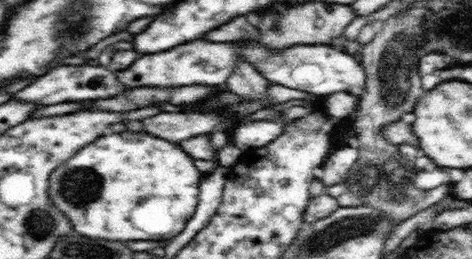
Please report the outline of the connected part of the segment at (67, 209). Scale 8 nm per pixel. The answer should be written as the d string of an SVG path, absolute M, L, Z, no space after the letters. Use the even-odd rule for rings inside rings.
M108 134L96 142L87 144L69 158L62 166L56 167L49 178L49 197L56 208L60 208L74 224L74 230L88 238L102 240L164 240L168 242L180 234L186 222L192 218L198 204L198 184L202 174L192 164L190 156L178 150L174 144L154 138L148 134ZM78 164L90 164L94 172L82 170Z

